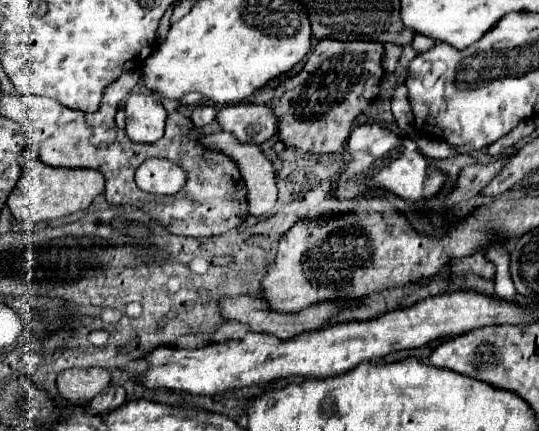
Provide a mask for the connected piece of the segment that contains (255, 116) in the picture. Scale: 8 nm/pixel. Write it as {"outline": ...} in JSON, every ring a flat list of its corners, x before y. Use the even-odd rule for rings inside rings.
{"outline":[[234,104,218,110,218,126,238,136,242,144,262,144,276,134,276,122,270,106]]}

